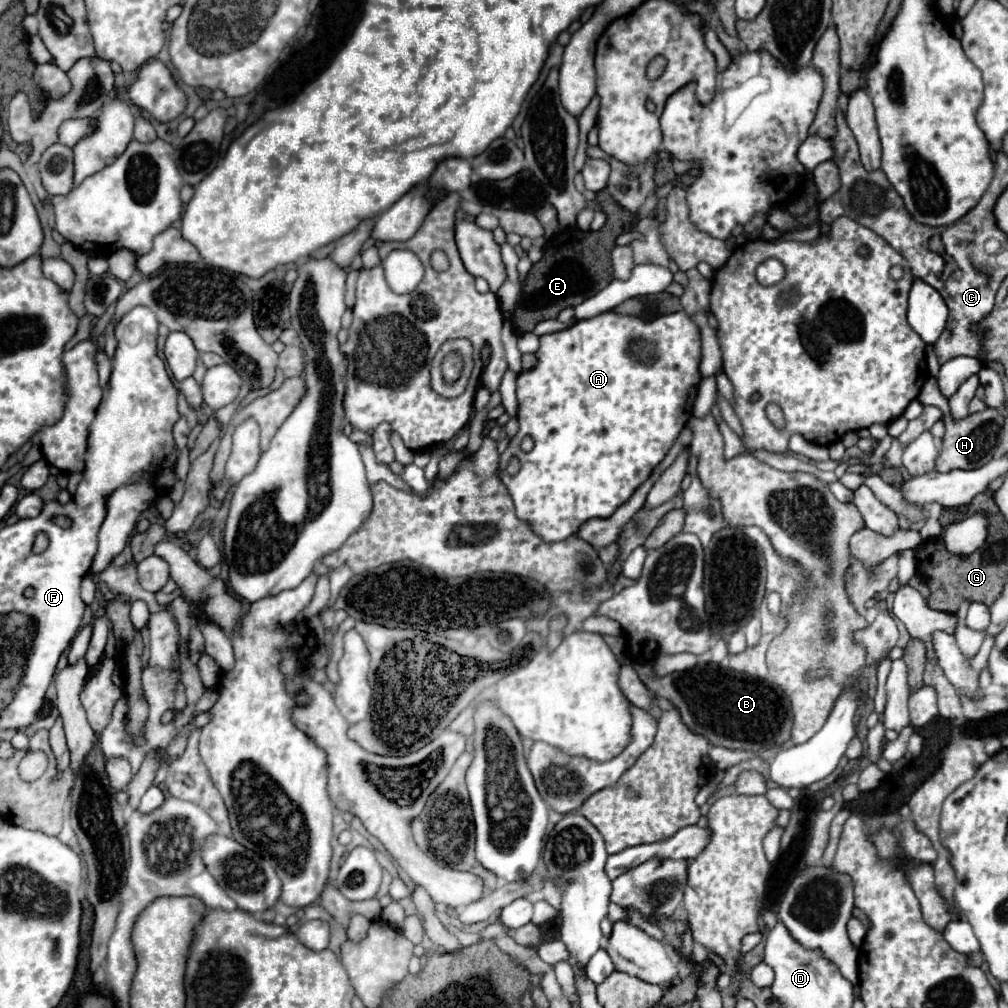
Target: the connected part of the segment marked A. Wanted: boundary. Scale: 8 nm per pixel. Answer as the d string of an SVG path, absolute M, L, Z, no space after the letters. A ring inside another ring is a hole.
M606 311L600 313L592 319L584 319L584 321L576 321L572 327L558 331L558 333L550 333L550 335L542 335L540 337L540 349L536 353L538 363L534 369L524 371L518 375L518 423L520 429L518 433L512 437L508 449L500 455L500 479L506 485L508 493L512 495L512 501L516 505L516 515L520 519L524 519L526 523L530 523L530 527L536 531L536 535L540 535L544 541L562 541L568 535L574 535L582 523L586 523L588 519L596 519L596 517L610 517L622 503L626 503L630 499L630 495L650 477L652 469L666 457L666 453L670 451L670 447L674 445L674 441L678 439L680 431L684 429L684 425L690 419L692 413L692 405L696 399L696 387L700 383L700 329L698 325L684 313L672 313L672 315L662 315L654 321L642 321L638 317L630 317L630 315L618 315L614 311ZM532 435L534 439L534 449L530 453L524 453L520 449L520 441L522 437ZM510 457L518 457L520 459L520 471L516 475L508 475L506 473L506 465Z

